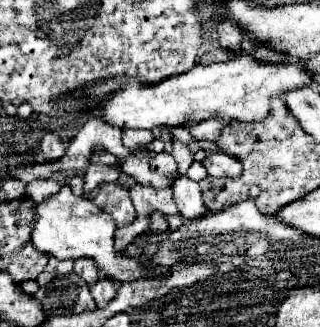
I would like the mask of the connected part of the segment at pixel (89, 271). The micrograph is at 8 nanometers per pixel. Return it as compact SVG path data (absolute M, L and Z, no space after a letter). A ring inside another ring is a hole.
M77 259L75 261L75 269L73 269L79 277L85 279L87 285L95 285L99 281L99 273L97 273L97 267L93 265L93 261L89 259Z

